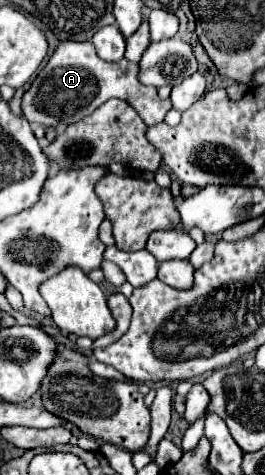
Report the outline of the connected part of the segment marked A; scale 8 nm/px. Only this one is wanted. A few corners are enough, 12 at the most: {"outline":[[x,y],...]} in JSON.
{"outline":[[61,41],[21,99],[29,123],[75,123],[107,99],[147,125],[171,109],[139,65]]}

